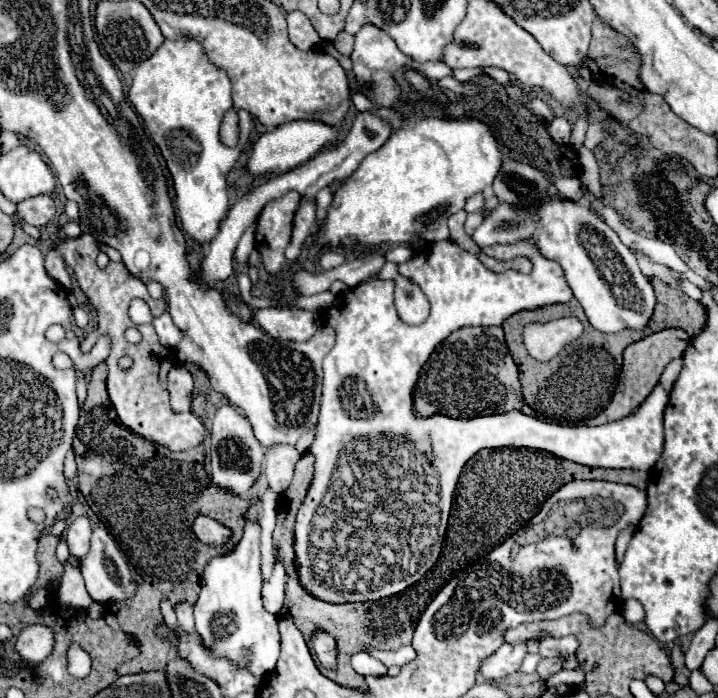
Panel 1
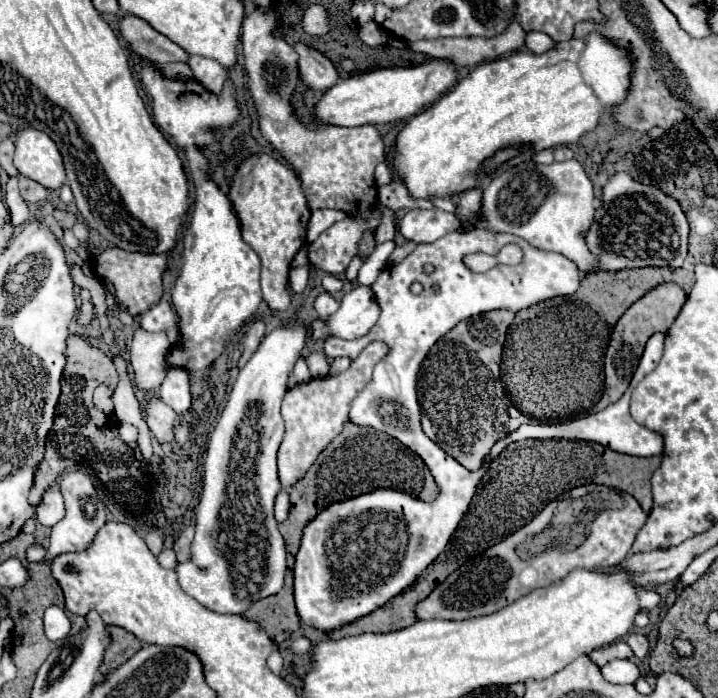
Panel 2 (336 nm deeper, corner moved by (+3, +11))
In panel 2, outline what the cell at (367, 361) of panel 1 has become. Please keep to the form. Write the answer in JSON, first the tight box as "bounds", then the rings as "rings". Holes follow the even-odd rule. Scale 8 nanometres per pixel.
{"bounds":[295,230,665,630],"rings":[[[469,230],[469,232],[451,232],[437,242],[417,244],[417,248],[407,256],[401,264],[387,266],[375,284],[371,286],[375,300],[381,308],[381,316],[377,324],[361,338],[341,340],[327,338],[325,340],[325,356],[337,358],[345,356],[349,360],[357,358],[363,348],[375,340],[385,342],[389,352],[375,366],[371,380],[367,386],[353,398],[349,408],[349,420],[357,426],[371,426],[375,430],[383,430],[395,436],[401,444],[411,446],[423,462],[431,468],[431,474],[437,484],[441,484],[441,492],[435,502],[423,502],[407,492],[377,488],[373,492],[347,498],[341,502],[333,502],[325,506],[305,528],[301,536],[301,546],[295,556],[295,604],[303,624],[313,626],[317,630],[331,630],[343,624],[349,624],[379,606],[387,600],[409,588],[419,574],[445,550],[451,534],[459,526],[481,476],[487,472],[489,462],[503,451],[507,444],[519,442],[523,438],[543,440],[543,438],[565,438],[565,440],[585,440],[597,442],[601,446],[609,446],[615,452],[629,456],[657,456],[663,452],[663,438],[639,426],[629,414],[629,396],[631,390],[655,370],[663,356],[663,340],[665,334],[653,334],[645,346],[643,358],[639,362],[637,374],[633,374],[629,390],[603,412],[589,413],[583,418],[561,422],[561,424],[521,424],[515,432],[503,436],[491,448],[491,454],[484,460],[479,470],[471,472],[461,466],[455,458],[445,454],[435,442],[431,442],[419,424],[419,402],[417,402],[417,370],[427,356],[429,348],[447,334],[455,324],[469,316],[477,316],[489,310],[507,308],[511,312],[519,312],[543,300],[555,296],[569,296],[577,292],[581,282],[581,272],[577,266],[557,252],[545,252],[533,248],[525,240],[513,234],[493,234],[485,230]],[[515,242],[523,248],[523,262],[517,266],[497,264],[495,268],[475,274],[463,264],[463,256],[471,252],[487,252],[497,254],[505,244]],[[423,264],[433,264],[435,272],[425,274]],[[411,284],[423,284],[421,294],[411,294]],[[431,286],[441,286],[441,294],[435,294]]]}

